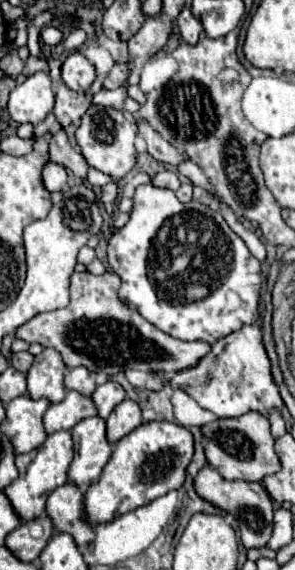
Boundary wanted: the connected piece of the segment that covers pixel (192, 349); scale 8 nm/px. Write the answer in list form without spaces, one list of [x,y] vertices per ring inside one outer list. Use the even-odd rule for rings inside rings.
[[[112,271],[92,275],[74,273],[70,279],[70,303],[64,309],[38,313],[16,329],[16,337],[60,351],[66,367],[84,365],[90,371],[116,375],[126,369],[180,371],[198,363],[210,349],[204,341],[180,341],[148,323],[138,311],[118,299],[120,277]]]

